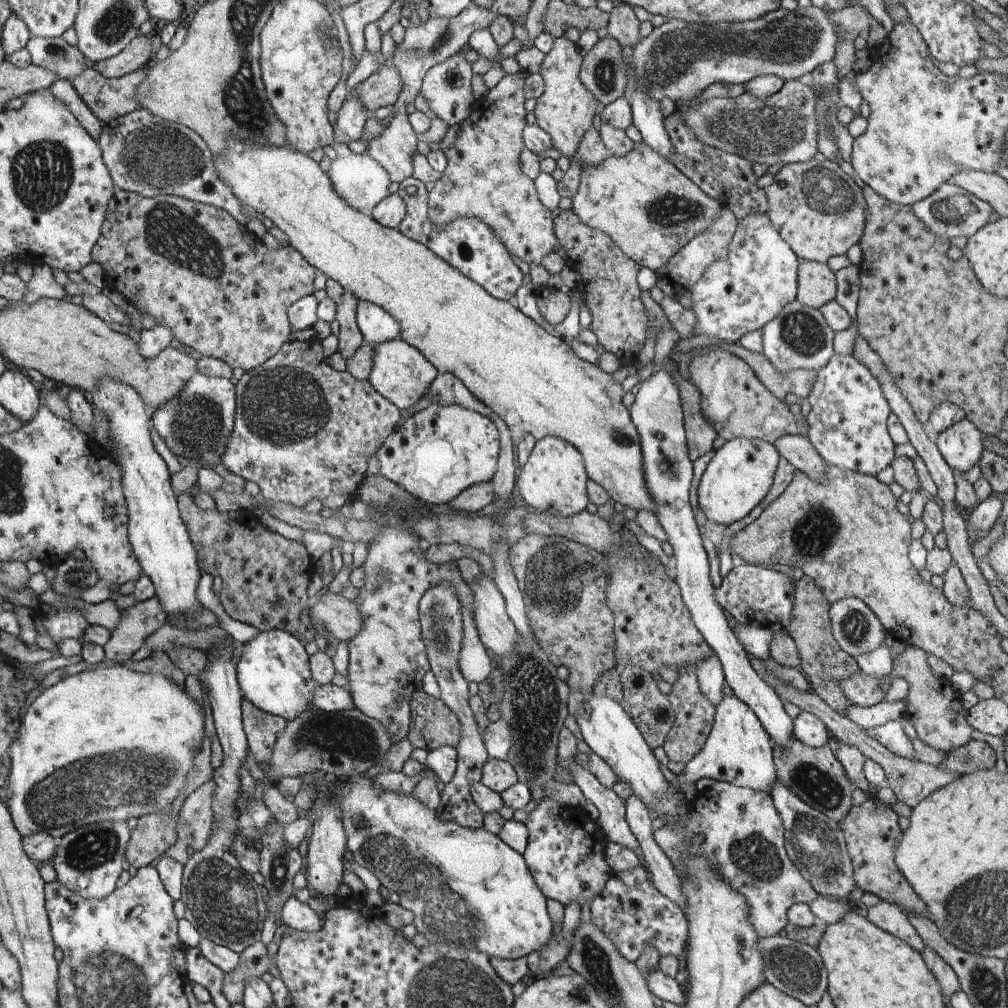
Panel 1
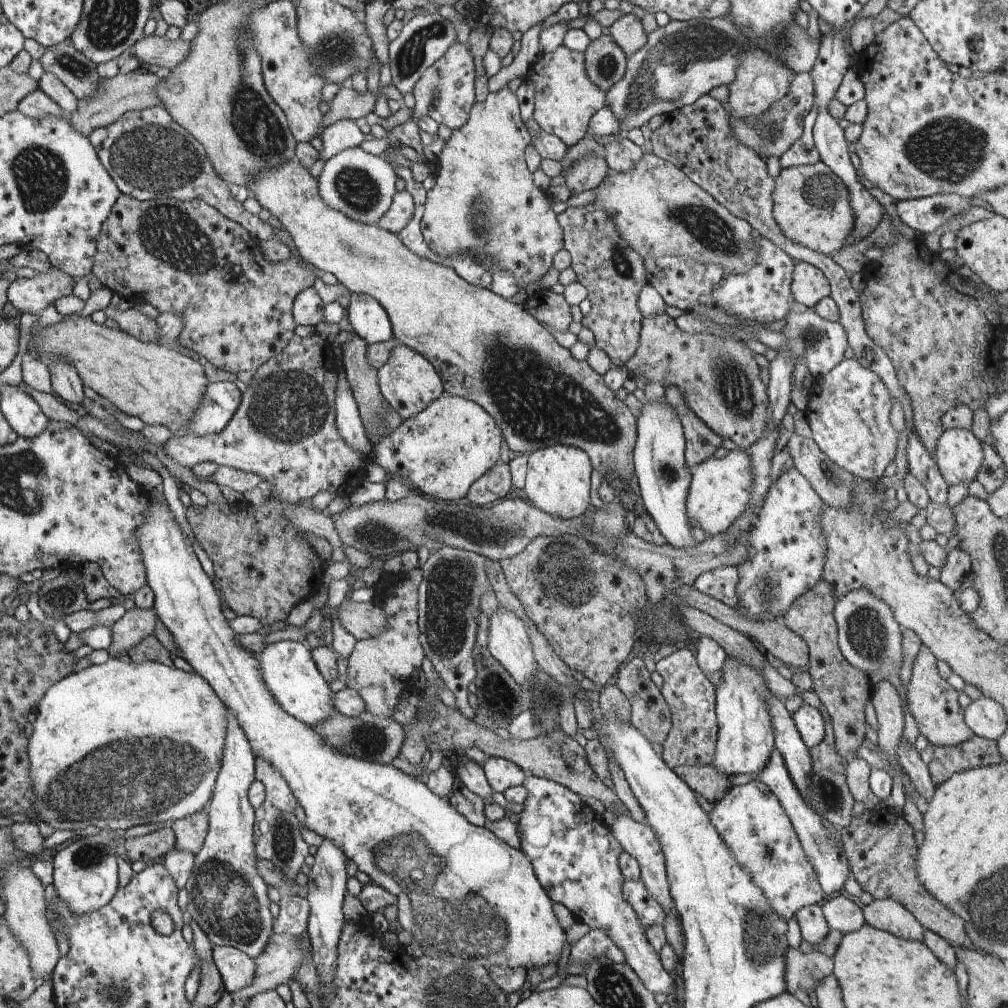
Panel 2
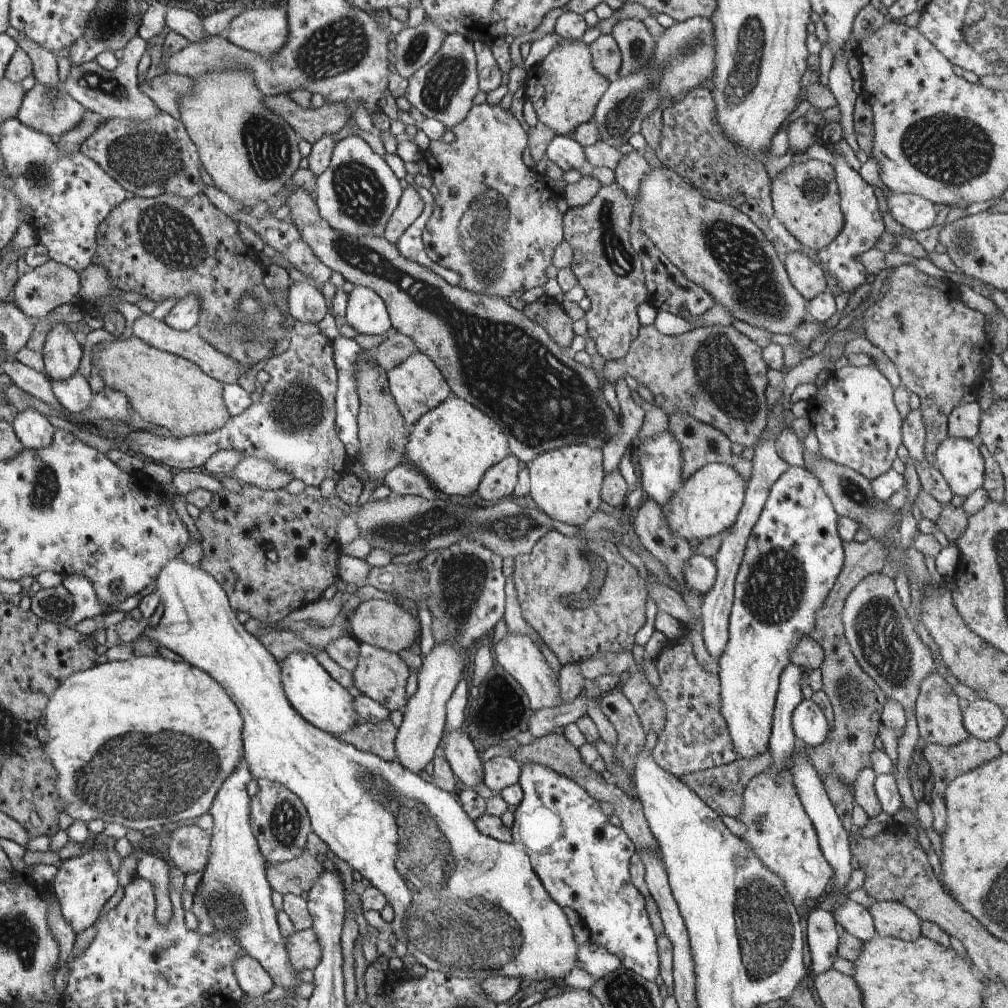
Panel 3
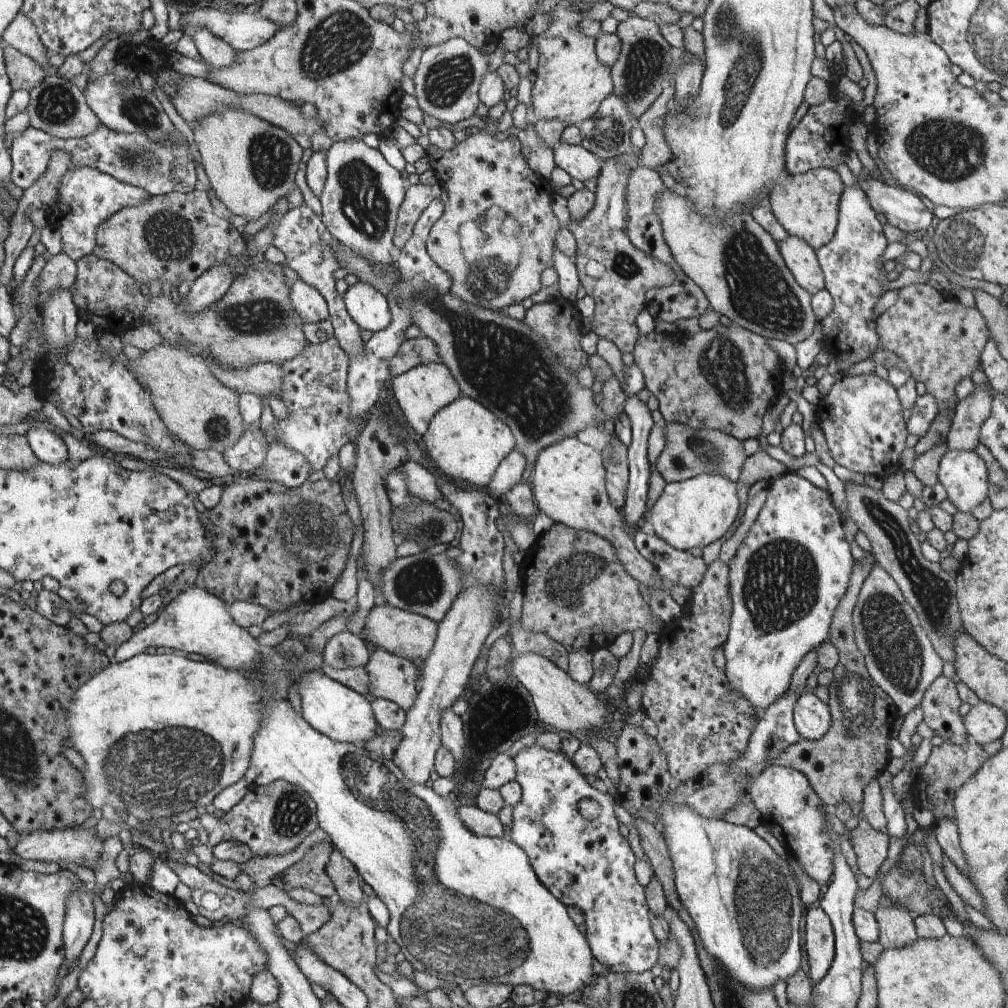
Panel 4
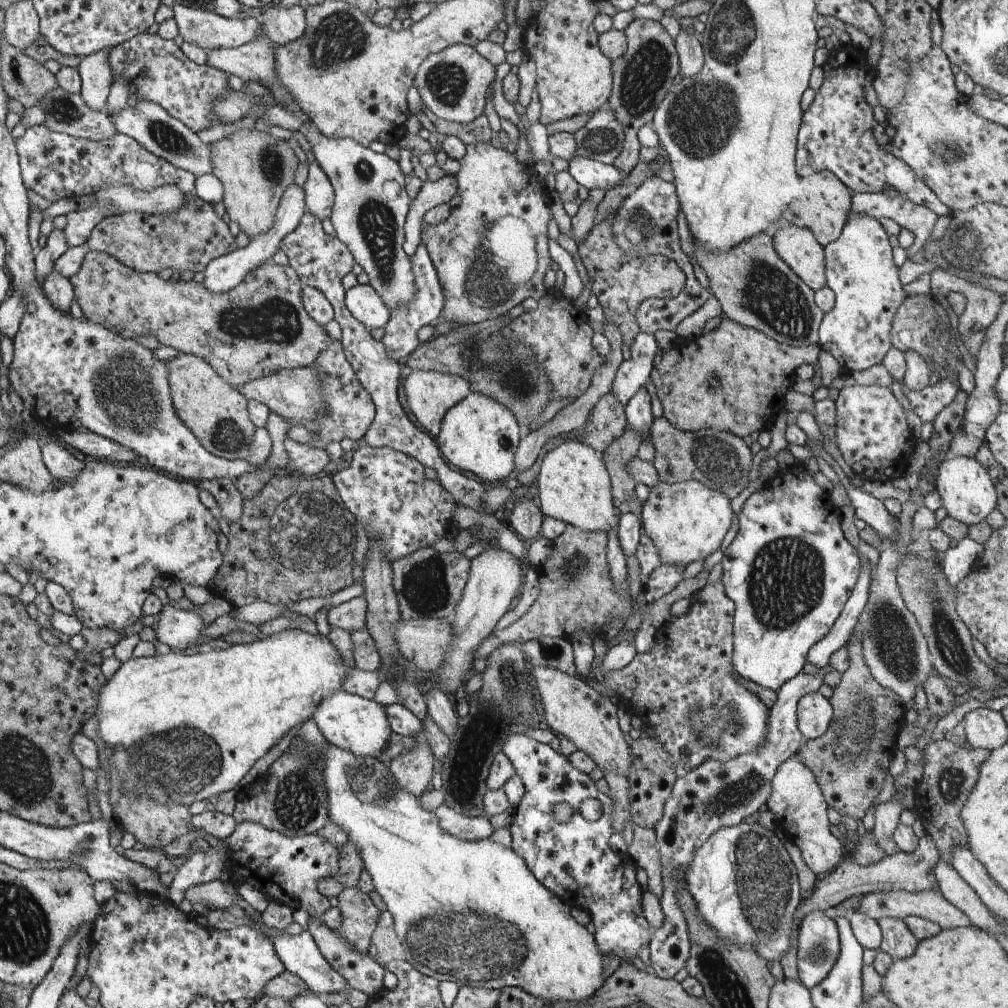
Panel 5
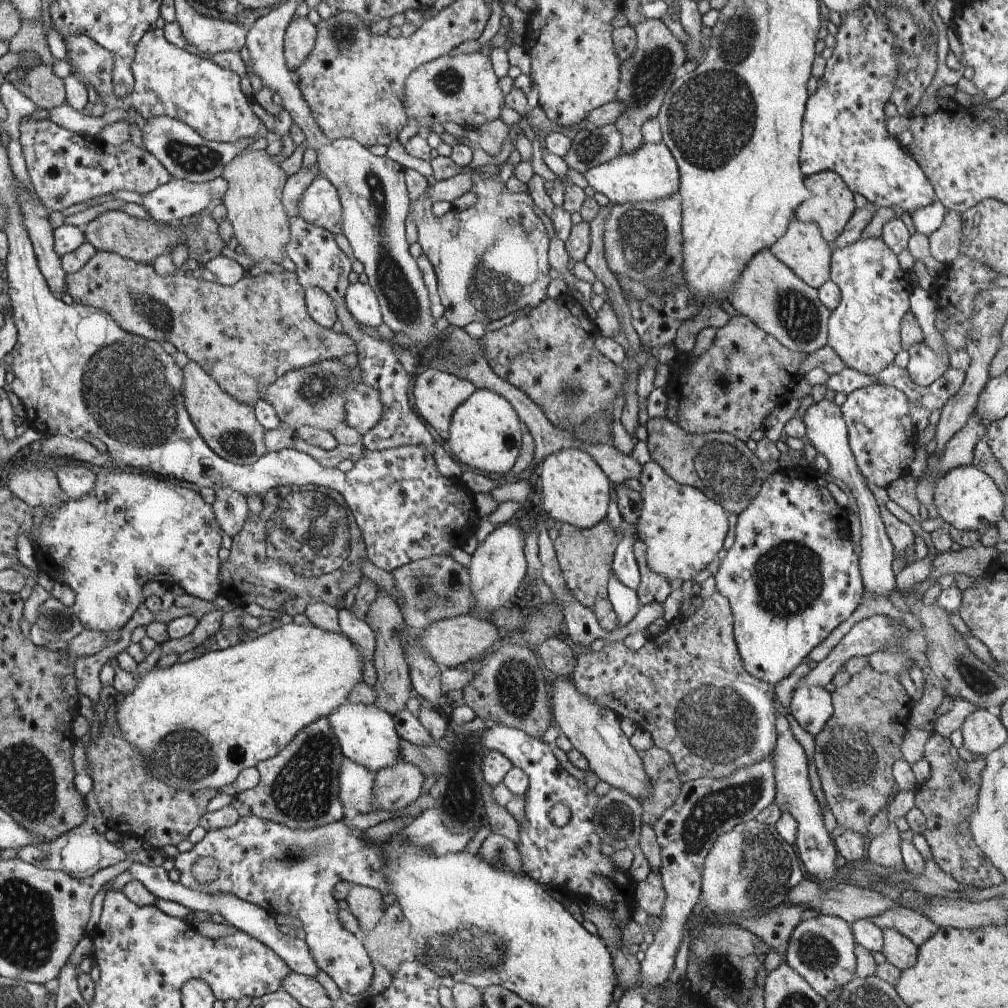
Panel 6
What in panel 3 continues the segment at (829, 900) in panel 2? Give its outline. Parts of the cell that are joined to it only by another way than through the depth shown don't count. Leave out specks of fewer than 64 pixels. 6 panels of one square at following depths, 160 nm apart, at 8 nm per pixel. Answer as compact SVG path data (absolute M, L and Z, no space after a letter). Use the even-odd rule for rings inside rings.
M850 899L844 900L832 912L835 924L840 924L846 933L861 941L872 940L877 932L868 909Z

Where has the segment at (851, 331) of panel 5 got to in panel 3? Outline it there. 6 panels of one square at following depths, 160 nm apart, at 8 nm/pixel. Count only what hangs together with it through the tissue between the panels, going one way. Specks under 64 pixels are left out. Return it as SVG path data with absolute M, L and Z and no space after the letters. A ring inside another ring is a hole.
M827 144L831 153L834 155L835 164L834 174L840 194L840 207L844 216L844 226L840 230L840 234L832 240L832 243L826 248L817 252L818 258L820 258L821 268L828 270L840 292L843 293L842 300L845 300L846 296L856 291L859 286L862 286L866 282L867 271L864 265L860 261L860 255L874 247L874 244L878 242L878 238L884 234L884 216L880 214L878 207L878 199L874 195L873 187L862 179L859 172L856 172L849 166L844 156L839 154L836 148L832 148L834 145Z

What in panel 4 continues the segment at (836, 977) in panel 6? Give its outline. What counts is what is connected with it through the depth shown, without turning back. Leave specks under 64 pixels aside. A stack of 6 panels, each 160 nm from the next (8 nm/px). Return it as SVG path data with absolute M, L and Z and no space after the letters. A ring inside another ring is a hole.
M818 905L806 908L804 948L808 955L808 976L811 982L820 982L835 957L835 936L830 917Z

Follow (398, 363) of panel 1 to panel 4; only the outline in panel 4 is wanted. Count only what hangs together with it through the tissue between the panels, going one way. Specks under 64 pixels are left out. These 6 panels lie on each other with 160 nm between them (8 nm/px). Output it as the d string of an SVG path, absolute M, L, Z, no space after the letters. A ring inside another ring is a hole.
M430 363L418 365L401 375L393 378L393 391L398 404L406 416L406 422L412 427L411 430L423 436L428 432L431 420L438 411L442 411L450 403L464 396L452 371L444 363Z

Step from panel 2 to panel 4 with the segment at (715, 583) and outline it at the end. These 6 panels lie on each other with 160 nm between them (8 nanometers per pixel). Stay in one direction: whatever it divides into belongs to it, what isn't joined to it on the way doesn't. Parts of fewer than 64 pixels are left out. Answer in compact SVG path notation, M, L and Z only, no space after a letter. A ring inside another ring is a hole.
M642 527L637 529L633 540L644 558L657 568L664 591L668 592L678 584L693 590L707 571L702 557L696 558L688 551L676 550L658 535L646 532Z

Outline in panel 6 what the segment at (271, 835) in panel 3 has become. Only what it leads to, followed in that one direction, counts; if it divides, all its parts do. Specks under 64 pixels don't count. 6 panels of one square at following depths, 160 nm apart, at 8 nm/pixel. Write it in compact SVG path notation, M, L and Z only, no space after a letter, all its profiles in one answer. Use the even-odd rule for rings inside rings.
M329 718L318 719L315 723L303 728L278 755L258 763L256 768L261 776L259 783L252 789L239 792L231 805L241 817L246 815L259 816L262 820L288 825L288 828L293 829L311 829L342 820L339 776L344 756L340 752L340 747L339 737L332 730Z

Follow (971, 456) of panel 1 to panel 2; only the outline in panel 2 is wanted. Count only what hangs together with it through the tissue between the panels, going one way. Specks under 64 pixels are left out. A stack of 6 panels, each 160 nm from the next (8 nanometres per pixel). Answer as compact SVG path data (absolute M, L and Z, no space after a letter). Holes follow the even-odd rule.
M945 429L938 437L933 456L949 486L969 484L983 461L981 442L968 429Z

